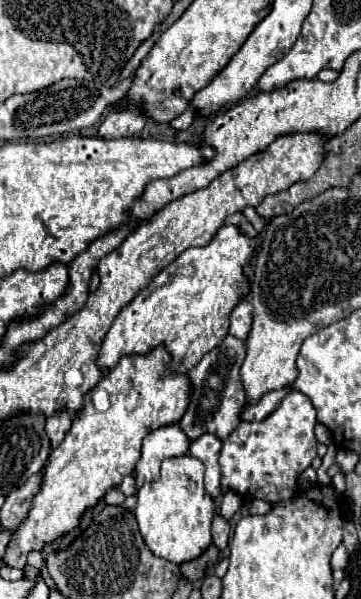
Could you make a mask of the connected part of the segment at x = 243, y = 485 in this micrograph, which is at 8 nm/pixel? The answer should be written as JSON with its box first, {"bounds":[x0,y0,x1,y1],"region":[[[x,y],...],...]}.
{"bounds":[219,390,317,504],"region":[[[289,390],[281,406],[263,422],[241,422],[223,440],[219,456],[223,490],[231,490],[245,500],[261,498],[269,504],[293,498],[299,474],[309,468],[317,456],[317,440],[313,436],[315,414],[311,400],[303,392]]]}

